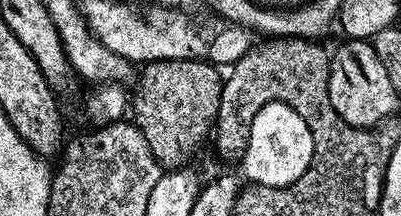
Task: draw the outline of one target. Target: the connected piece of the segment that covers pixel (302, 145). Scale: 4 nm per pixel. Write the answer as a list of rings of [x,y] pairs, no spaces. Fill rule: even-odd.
[[[270,102],[257,112],[257,116],[253,116],[247,147],[241,151],[243,174],[248,183],[256,186],[288,186],[311,167],[314,151],[313,132],[309,132],[309,124],[305,124],[305,120],[301,120],[289,104]]]

